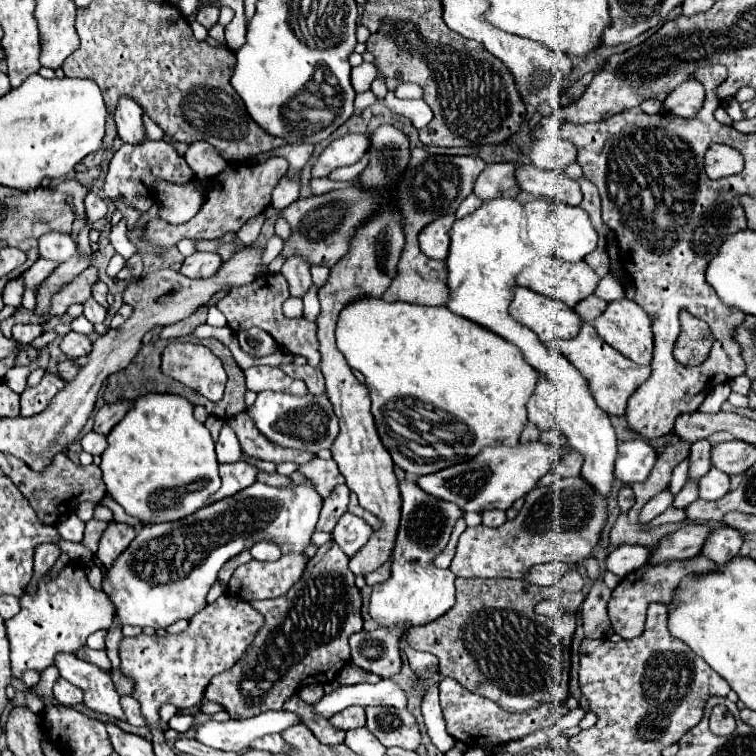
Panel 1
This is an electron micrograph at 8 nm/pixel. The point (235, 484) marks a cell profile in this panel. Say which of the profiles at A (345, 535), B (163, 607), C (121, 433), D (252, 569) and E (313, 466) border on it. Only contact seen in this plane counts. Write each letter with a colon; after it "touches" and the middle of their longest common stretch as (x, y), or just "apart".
A: apart
B: touches (231, 494)
C: touches (219, 488)
D: apart
E: apart

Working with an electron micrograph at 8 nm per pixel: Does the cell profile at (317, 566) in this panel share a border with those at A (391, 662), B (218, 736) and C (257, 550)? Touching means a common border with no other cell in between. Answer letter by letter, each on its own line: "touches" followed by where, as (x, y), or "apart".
A: touches (349, 644)
B: touches (256, 715)
C: apart

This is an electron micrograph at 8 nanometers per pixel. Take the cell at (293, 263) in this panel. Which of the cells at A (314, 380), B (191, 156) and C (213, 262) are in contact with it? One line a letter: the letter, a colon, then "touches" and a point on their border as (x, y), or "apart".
A: apart
B: apart
C: apart

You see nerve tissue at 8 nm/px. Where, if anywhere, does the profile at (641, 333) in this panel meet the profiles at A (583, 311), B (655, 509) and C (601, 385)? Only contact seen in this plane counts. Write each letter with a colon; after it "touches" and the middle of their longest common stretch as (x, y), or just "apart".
A: touches (600, 314)
B: apart
C: touches (616, 349)

